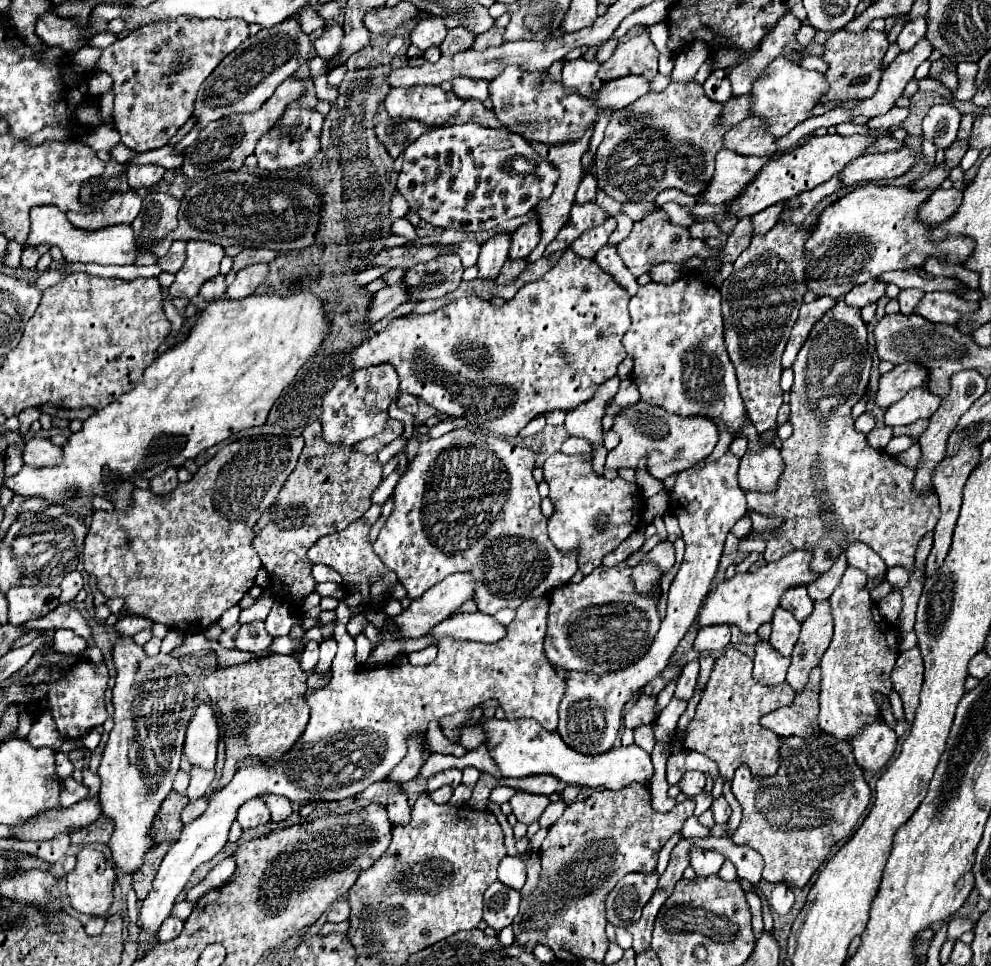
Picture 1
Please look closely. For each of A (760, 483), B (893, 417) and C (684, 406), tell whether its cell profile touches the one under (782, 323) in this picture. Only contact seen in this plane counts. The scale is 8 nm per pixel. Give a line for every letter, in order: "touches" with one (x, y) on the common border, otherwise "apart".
A: touches (753, 425)
B: apart
C: touches (727, 351)

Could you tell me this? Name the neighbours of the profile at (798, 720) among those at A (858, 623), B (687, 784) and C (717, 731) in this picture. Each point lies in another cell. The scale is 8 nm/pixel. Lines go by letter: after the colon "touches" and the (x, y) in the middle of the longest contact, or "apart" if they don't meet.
A: touches (818, 699)
B: apart
C: touches (769, 713)

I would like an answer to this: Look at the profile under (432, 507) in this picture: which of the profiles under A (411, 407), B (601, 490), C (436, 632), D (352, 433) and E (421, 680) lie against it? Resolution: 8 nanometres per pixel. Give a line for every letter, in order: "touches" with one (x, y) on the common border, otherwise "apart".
A: apart
B: touches (558, 548)
C: touches (485, 612)
D: apart
E: touches (530, 598)

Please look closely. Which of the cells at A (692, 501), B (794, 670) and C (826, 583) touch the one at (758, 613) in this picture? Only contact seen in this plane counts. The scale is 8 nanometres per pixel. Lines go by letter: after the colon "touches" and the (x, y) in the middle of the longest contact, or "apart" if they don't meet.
A: touches (701, 604)
B: apart
C: touches (812, 580)

